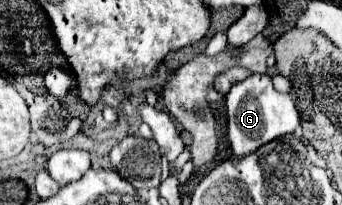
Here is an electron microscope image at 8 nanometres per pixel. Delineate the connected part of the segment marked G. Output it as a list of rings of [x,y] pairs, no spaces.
[[[254,74],[234,84],[226,96],[226,113],[228,119],[226,136],[232,154],[238,158],[258,152],[264,144],[272,140],[294,134],[300,126],[300,116],[294,106],[294,100],[288,94],[276,92],[272,88],[272,78],[268,74]]]

